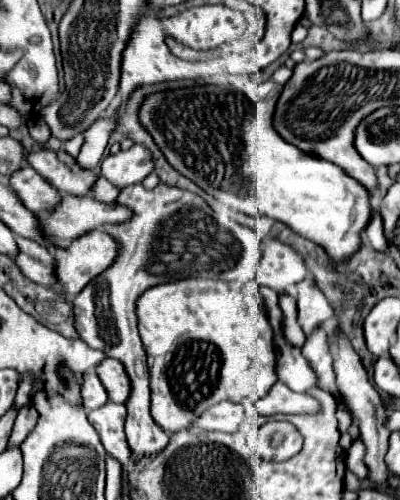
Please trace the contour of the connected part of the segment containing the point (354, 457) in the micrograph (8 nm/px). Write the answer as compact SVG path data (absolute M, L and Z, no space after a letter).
M357 439L357 441L351 445L351 449L347 451L347 457L345 457L347 469L349 469L351 473L355 473L359 481L367 479L367 467L365 467L365 463L363 463L363 455L365 455L365 447L363 447L363 443Z

